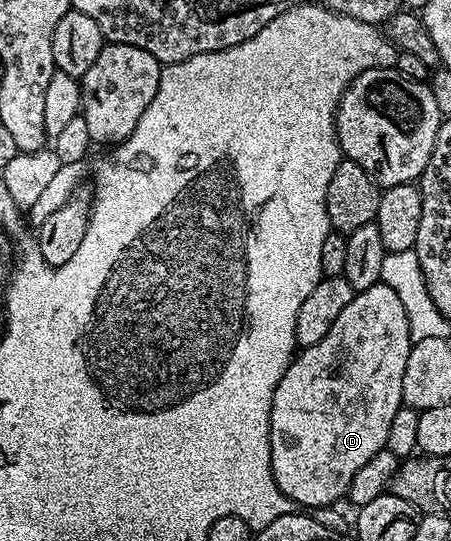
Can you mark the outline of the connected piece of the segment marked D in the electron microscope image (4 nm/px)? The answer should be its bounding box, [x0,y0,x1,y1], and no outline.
[271,283,412,511]

